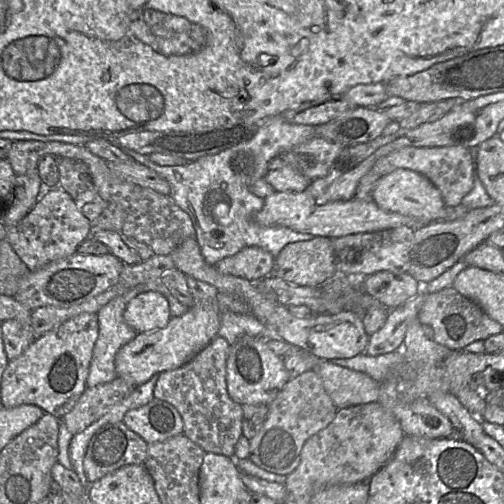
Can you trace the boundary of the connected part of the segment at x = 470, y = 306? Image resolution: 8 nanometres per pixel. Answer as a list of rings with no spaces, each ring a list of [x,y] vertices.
[[[452,286],[438,292],[426,294],[418,312],[417,319],[422,325],[432,327],[433,341],[451,350],[463,350],[475,341],[501,334],[503,325],[491,319],[479,305],[461,295]]]

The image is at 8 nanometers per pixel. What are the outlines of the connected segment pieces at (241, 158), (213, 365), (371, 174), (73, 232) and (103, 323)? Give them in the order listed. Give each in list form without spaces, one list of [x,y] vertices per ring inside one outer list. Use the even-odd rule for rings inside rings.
[[[281,116],[259,121],[256,134],[248,141],[220,153],[200,157],[184,165],[160,166],[149,158],[127,148],[121,148],[135,162],[155,171],[170,184],[169,196],[186,212],[195,230],[201,254],[211,266],[233,256],[246,247],[257,246],[275,258],[289,243],[308,241],[314,236],[300,233],[283,226],[262,227],[255,223],[253,215],[260,211],[264,199],[250,192],[250,186],[265,178],[269,162],[294,147],[316,136],[316,127],[293,124]]]
[[[218,335],[183,366],[159,374],[154,398],[173,405],[183,420],[183,433],[206,453],[233,458],[242,435],[242,406],[234,402],[226,386],[229,344]]]
[[[463,146],[404,147],[375,162],[359,181],[354,198],[372,200],[371,194],[375,183],[396,169],[409,169],[428,178],[440,191],[446,207],[458,206],[473,188],[473,158],[469,148]]]
[[[60,185],[44,193],[31,211],[16,226],[7,228],[6,240],[25,264],[35,271],[50,262],[69,257],[92,233],[92,223],[80,211],[73,198]]]
[[[138,287],[130,288],[126,293],[109,301],[97,313],[98,338],[93,348],[86,388],[111,382],[117,377],[115,356],[122,346],[137,335],[125,322],[123,314],[129,301],[139,294]]]

